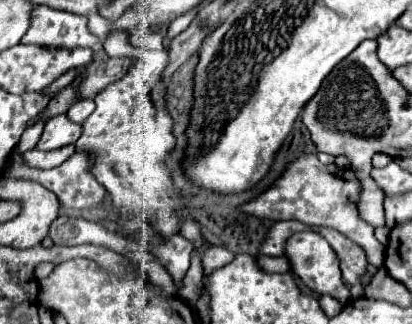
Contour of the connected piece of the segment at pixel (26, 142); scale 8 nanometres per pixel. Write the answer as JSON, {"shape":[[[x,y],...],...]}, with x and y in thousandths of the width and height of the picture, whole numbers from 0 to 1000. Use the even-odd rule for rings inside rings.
{"shape":[[[87,380],[83,392],[68,392],[68,398],[53,410],[53,429],[49,429],[49,441],[44,441],[44,466],[49,466],[49,472],[63,472],[63,466],[83,460],[83,448],[92,441],[92,423],[97,423],[102,398],[107,398],[107,380]]]}

